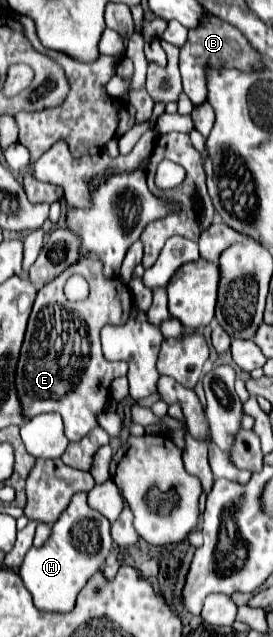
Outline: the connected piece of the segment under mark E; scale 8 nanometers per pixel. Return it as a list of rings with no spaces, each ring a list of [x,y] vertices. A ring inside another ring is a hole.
[[[80,258],[80,262],[74,262],[68,266],[60,276],[56,276],[52,282],[44,284],[38,290],[32,314],[28,318],[26,336],[20,348],[20,358],[16,366],[16,394],[22,406],[22,414],[26,420],[42,414],[42,412],[58,412],[64,420],[64,434],[70,442],[82,440],[88,430],[96,424],[96,414],[102,412],[104,402],[110,396],[110,384],[118,376],[126,376],[128,364],[126,362],[108,362],[100,350],[100,330],[106,324],[124,324],[128,318],[132,306],[132,298],[126,286],[120,284],[118,278],[112,278],[112,282],[104,282],[104,276],[100,274],[100,260],[98,258]],[[70,274],[82,274],[90,284],[90,296],[84,302],[68,302],[62,286]]]

